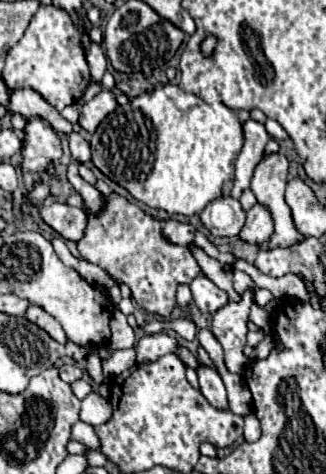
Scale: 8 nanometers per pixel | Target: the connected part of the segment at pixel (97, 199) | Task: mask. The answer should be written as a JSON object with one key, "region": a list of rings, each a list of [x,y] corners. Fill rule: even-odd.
{"region":[[[70,163],[70,165],[68,165],[68,181],[70,181],[72,187],[82,195],[88,213],[90,213],[90,215],[98,215],[98,213],[102,211],[102,205],[104,205],[102,193],[100,193],[96,187],[92,187],[90,183],[86,183],[86,181],[78,175],[78,165],[76,165],[76,163]]]}

